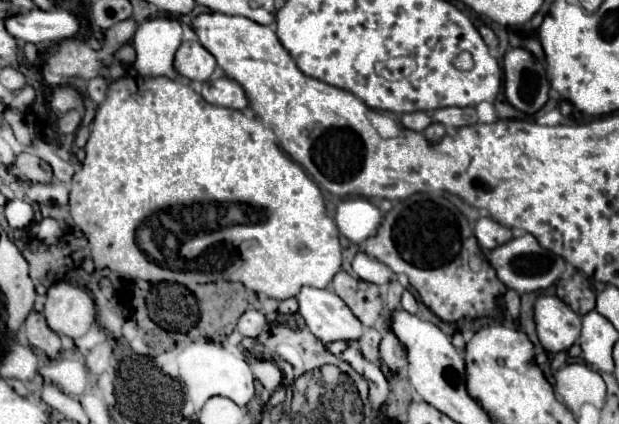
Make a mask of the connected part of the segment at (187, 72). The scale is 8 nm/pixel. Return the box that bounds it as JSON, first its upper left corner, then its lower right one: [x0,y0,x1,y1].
[175,40,217,80]

